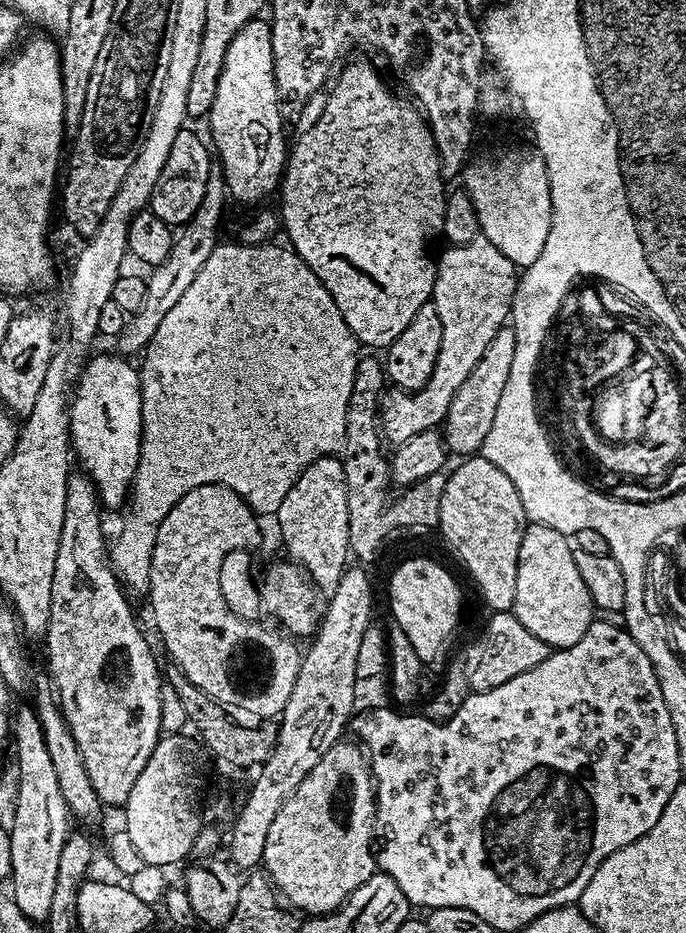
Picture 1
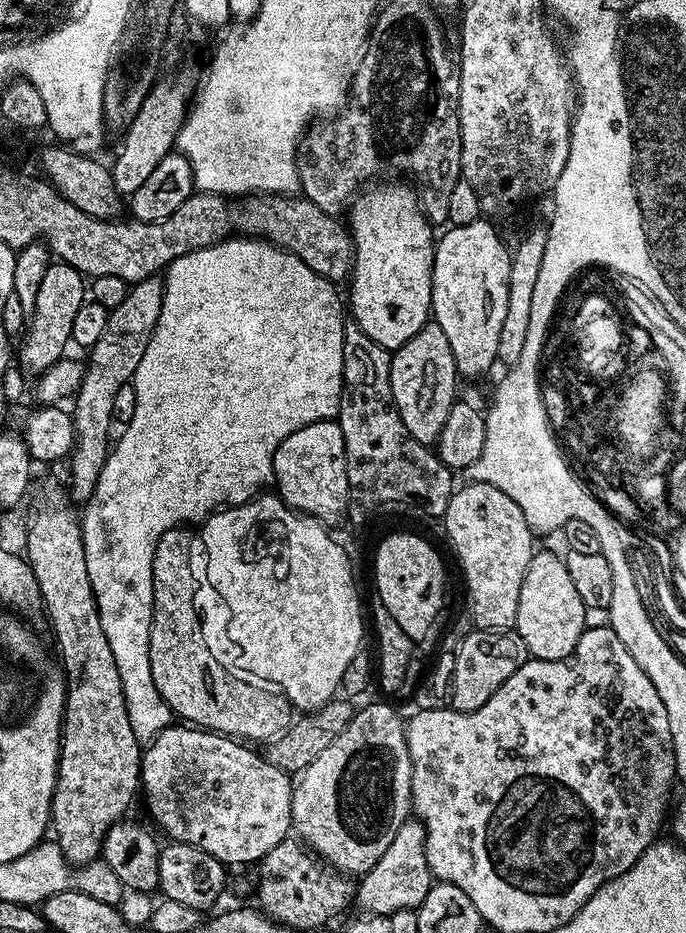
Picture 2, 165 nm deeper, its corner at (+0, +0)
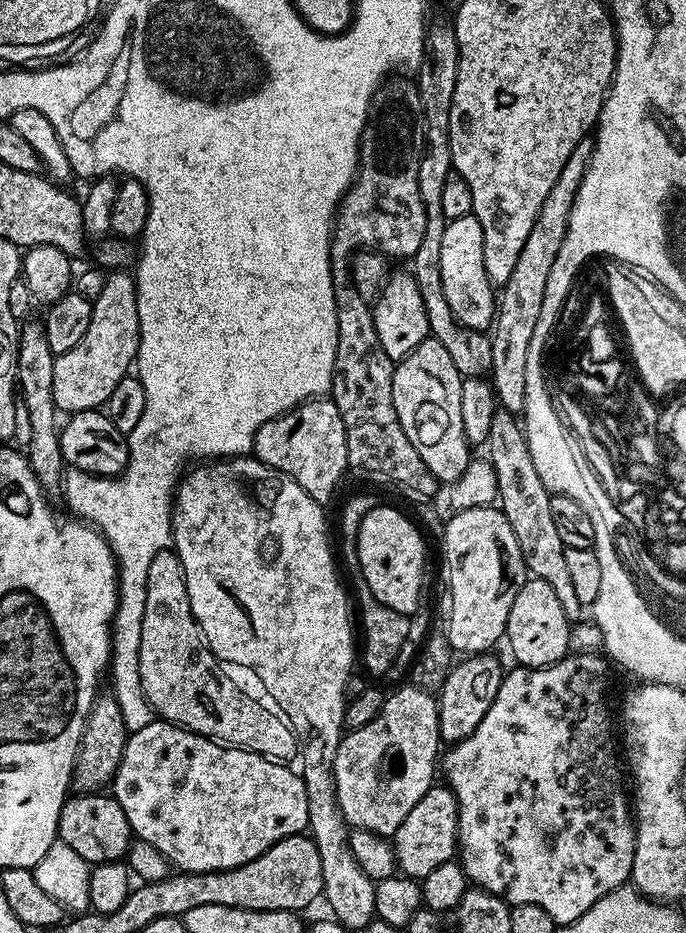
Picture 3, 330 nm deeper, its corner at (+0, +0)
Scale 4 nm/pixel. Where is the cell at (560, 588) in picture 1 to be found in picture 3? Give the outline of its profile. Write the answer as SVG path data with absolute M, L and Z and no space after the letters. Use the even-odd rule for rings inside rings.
M535 578L525 579L518 590L518 598L514 598L514 606L510 606L506 633L506 645L512 651L515 663L525 668L545 668L563 660L569 655L569 629L570 621L566 610L562 610L562 602L558 602L550 585Z

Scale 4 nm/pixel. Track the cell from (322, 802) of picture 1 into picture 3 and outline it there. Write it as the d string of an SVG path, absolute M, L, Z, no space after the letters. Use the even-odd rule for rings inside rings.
M411 686L398 689L393 696L391 693L385 699L378 718L366 722L366 726L351 729L338 746L338 754L334 758L334 786L344 821L352 828L370 830L385 838L395 837L406 814L414 810L414 802L418 802L426 790L433 788L432 775L435 772L437 775L437 760L441 752L437 697L431 692L423 692L422 689Z

